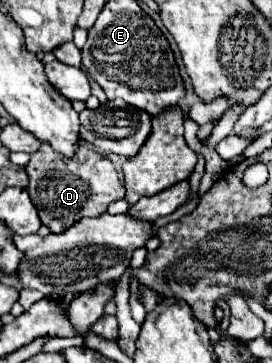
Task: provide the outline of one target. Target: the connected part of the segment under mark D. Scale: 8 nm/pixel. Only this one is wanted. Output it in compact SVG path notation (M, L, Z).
M41 145L39 151L31 155L25 171L29 175L27 191L31 201L39 211L41 223L47 225L51 233L63 233L69 225L83 217L97 217L105 213L109 203L123 199L125 195L111 159L87 145L81 145L77 149L77 157L71 159L51 149L51 145Z

